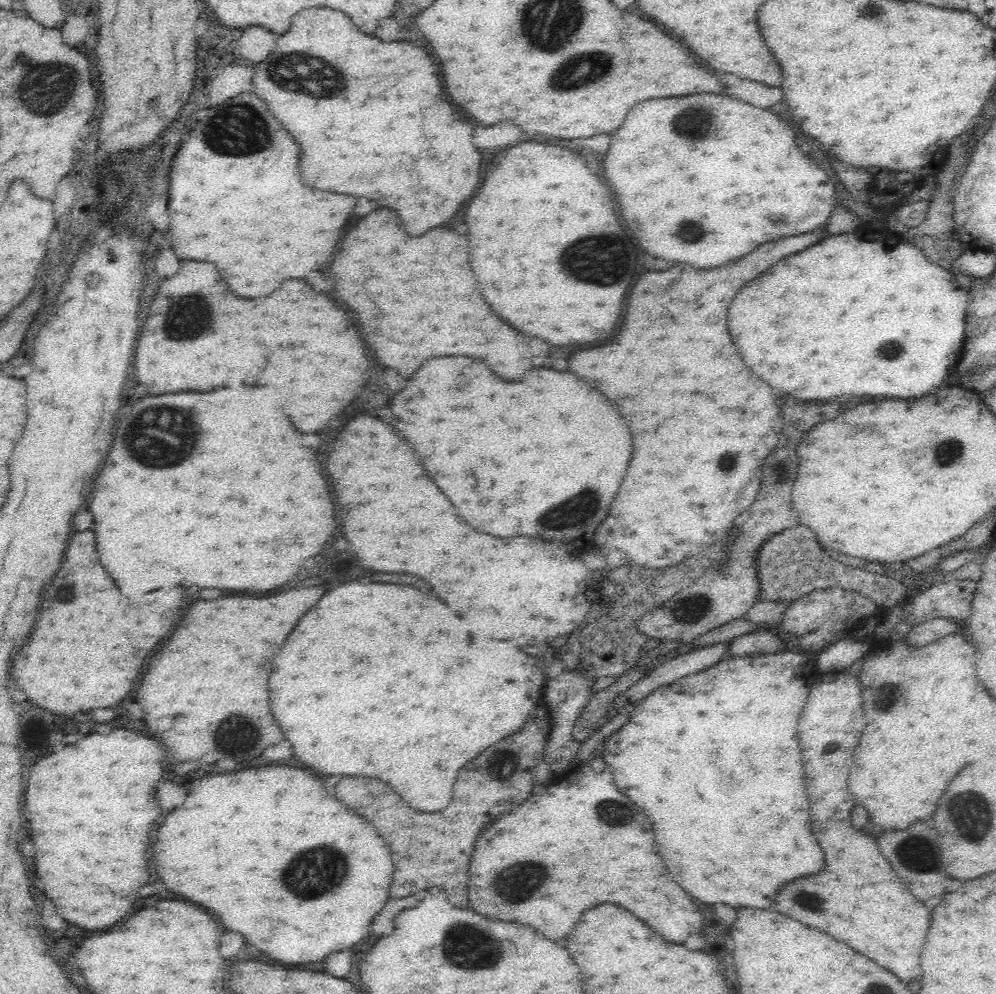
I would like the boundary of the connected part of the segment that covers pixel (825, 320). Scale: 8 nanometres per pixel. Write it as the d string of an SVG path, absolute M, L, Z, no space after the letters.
M850 231L838 236L830 236L804 252L786 256L770 268L760 278L752 280L746 288L742 288L730 306L730 336L734 340L734 346L738 348L742 360L746 366L754 370L762 380L766 380L770 386L784 390L800 400L828 400L836 396L886 396L886 398L916 398L922 394L932 393L936 386L942 386L944 378L953 372L964 346L965 329L967 319L968 297L964 288L960 287L958 280L948 270L927 260L923 251L916 249L910 242L893 236L882 238L882 234L876 234L876 238L868 240L860 236L858 232Z

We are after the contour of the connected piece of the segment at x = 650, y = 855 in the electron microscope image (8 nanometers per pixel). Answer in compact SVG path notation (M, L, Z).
M602 758L585 759L570 778L564 778L560 784L546 786L542 794L536 794L512 812L498 816L494 824L478 836L476 850L470 860L468 882L470 886L480 888L477 892L479 897L483 895L494 906L524 900L524 904L516 908L516 920L532 926L550 940L564 938L572 932L580 914L596 906L596 900L616 900L618 906L644 920L664 940L676 944L684 942L690 934L698 934L702 926L702 914L694 906L694 900L690 900L690 896L672 882L670 874L662 866L650 820L614 786L612 770Z

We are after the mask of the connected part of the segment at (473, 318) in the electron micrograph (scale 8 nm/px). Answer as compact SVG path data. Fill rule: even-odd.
M378 208L346 232L330 264L330 272L336 294L348 306L348 312L356 312L356 322L362 328L366 344L382 364L396 368L402 378L410 378L428 358L460 354L486 362L490 370L504 380L520 380L524 372L532 368L530 338L510 328L482 300L468 264L468 238L454 230L438 226L422 236L410 236L394 210Z

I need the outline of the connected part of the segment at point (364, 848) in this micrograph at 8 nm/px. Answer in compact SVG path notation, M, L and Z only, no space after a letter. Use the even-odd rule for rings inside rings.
M260 766L232 776L214 774L200 782L194 780L186 802L166 814L152 850L156 872L166 878L168 888L194 902L204 902L204 908L218 916L228 930L240 932L244 938L266 940L260 950L270 952L264 954L272 954L276 948L290 950L284 956L290 958L286 964L320 962L330 952L352 948L366 938L372 918L388 900L394 874L388 846L376 834L376 828L328 796L316 776L290 766Z

